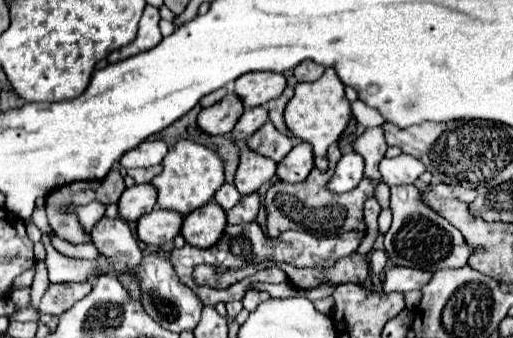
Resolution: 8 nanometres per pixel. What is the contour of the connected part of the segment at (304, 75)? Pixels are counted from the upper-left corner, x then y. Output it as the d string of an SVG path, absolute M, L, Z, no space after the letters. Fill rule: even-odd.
M302 61L302 65L294 69L294 77L298 81L316 81L318 77L322 77L324 69L326 69L324 65L318 65L314 61Z

